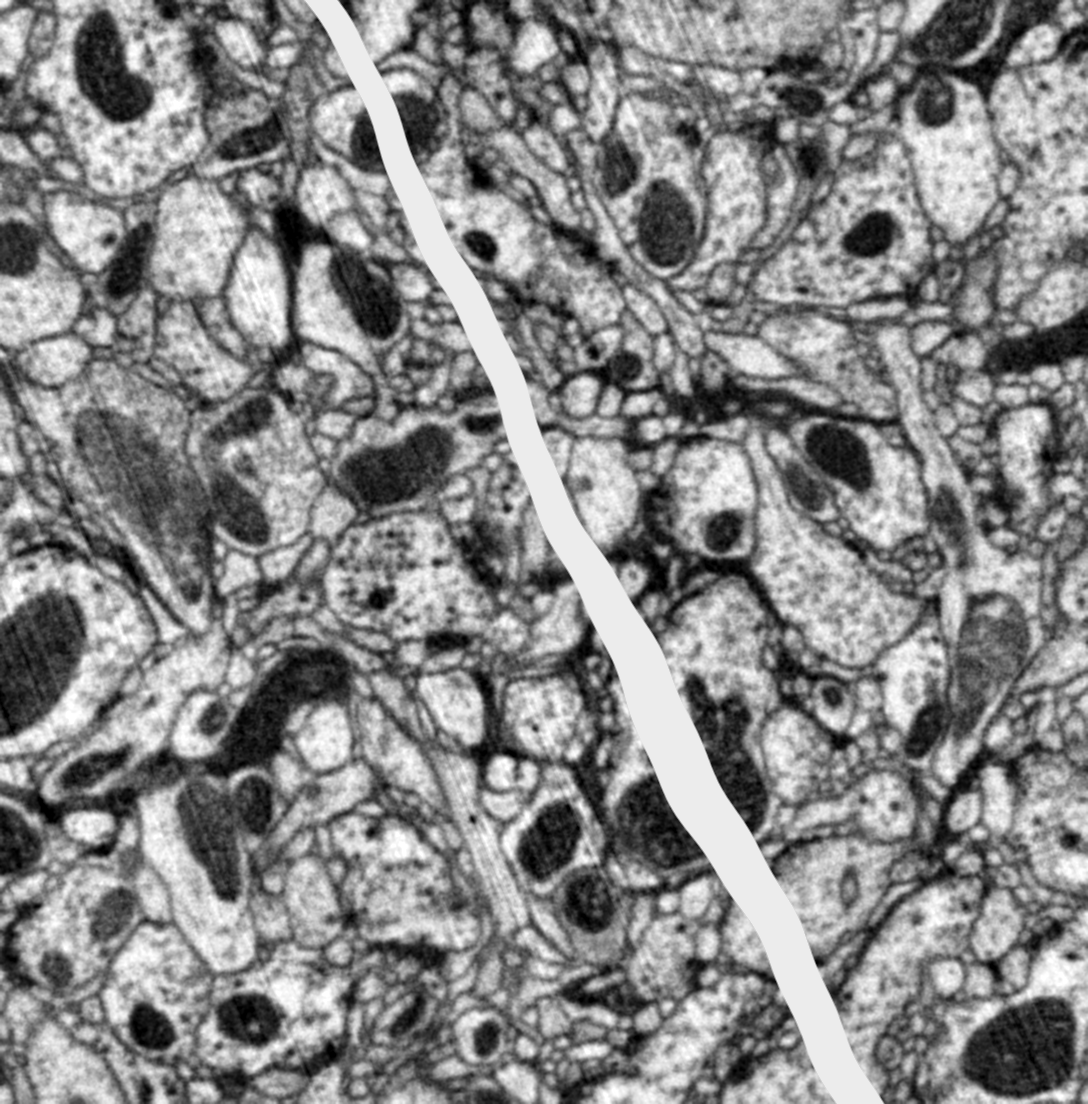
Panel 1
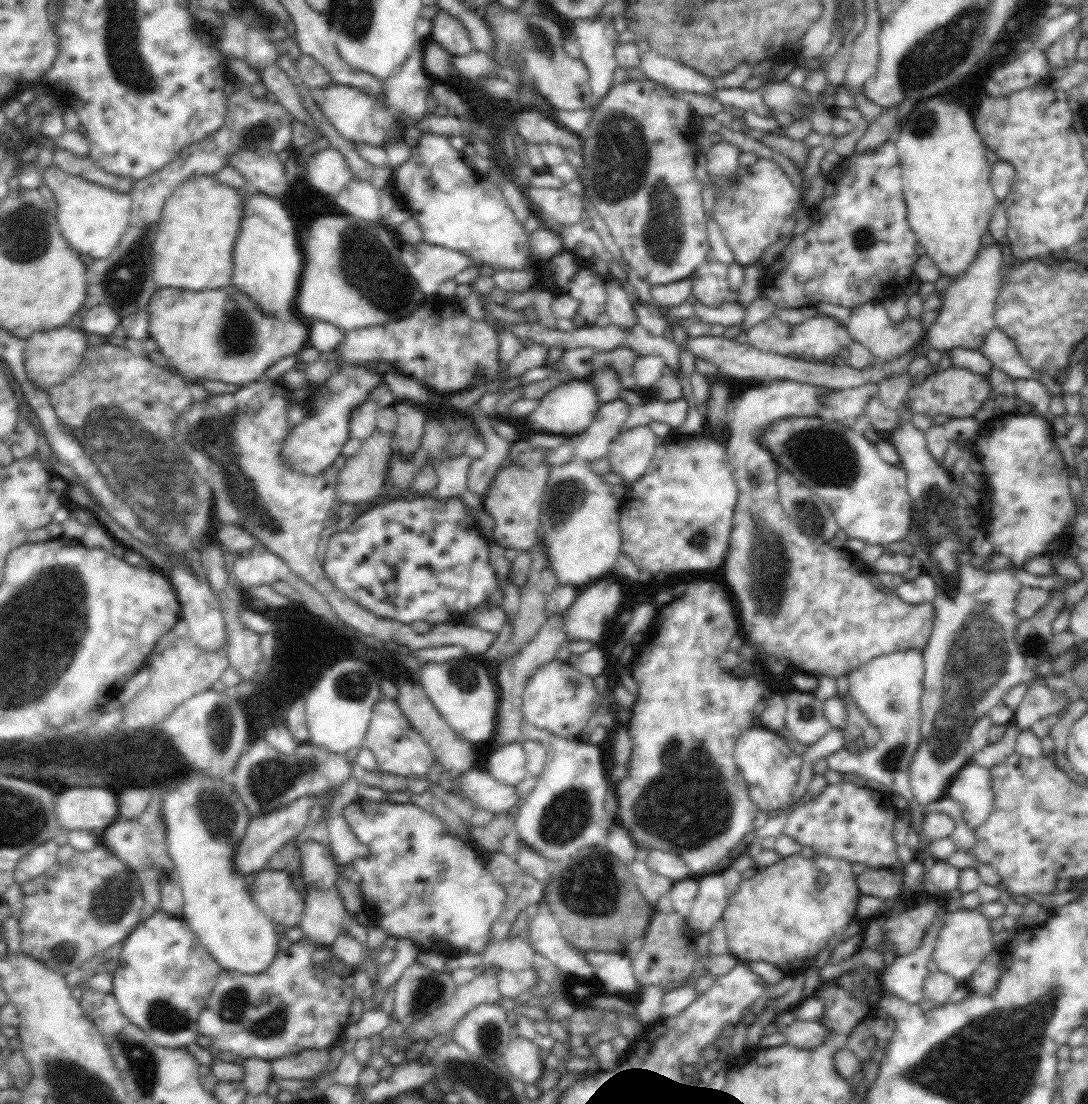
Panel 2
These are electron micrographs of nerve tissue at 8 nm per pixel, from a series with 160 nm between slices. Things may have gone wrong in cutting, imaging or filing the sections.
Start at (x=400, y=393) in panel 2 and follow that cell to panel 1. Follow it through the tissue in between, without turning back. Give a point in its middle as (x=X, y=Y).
(x=350, y=382)

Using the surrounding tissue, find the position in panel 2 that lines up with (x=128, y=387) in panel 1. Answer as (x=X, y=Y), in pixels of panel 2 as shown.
(x=136, y=376)

